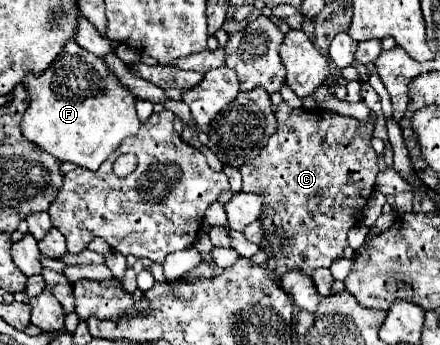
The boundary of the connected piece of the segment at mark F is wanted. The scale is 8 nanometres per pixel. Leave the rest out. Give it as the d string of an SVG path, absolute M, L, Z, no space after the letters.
M73 38L41 76L25 76L23 86L29 94L29 108L23 114L21 132L59 162L97 170L125 138L139 132L135 96L119 84L99 56L77 46Z

